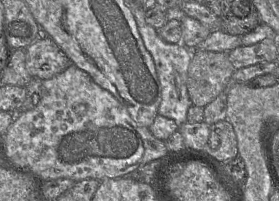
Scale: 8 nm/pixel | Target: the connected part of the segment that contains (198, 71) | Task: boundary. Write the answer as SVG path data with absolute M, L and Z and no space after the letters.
M192 50L187 74L192 105L203 108L226 91L234 71L228 53Z

